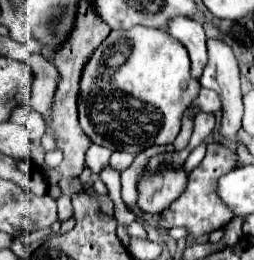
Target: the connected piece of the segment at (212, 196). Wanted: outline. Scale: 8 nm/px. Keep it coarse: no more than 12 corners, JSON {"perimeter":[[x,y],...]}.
{"perimeter":[[210,143],[186,191],[158,215],[162,229],[198,239],[234,213],[218,179],[238,167],[236,151]]}

